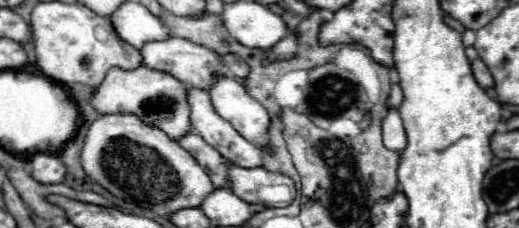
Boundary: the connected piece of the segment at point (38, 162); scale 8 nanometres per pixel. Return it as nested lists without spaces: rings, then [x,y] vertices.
[[[35,153],[31,157],[31,175],[39,183],[61,183],[65,177],[65,165],[53,153]]]

